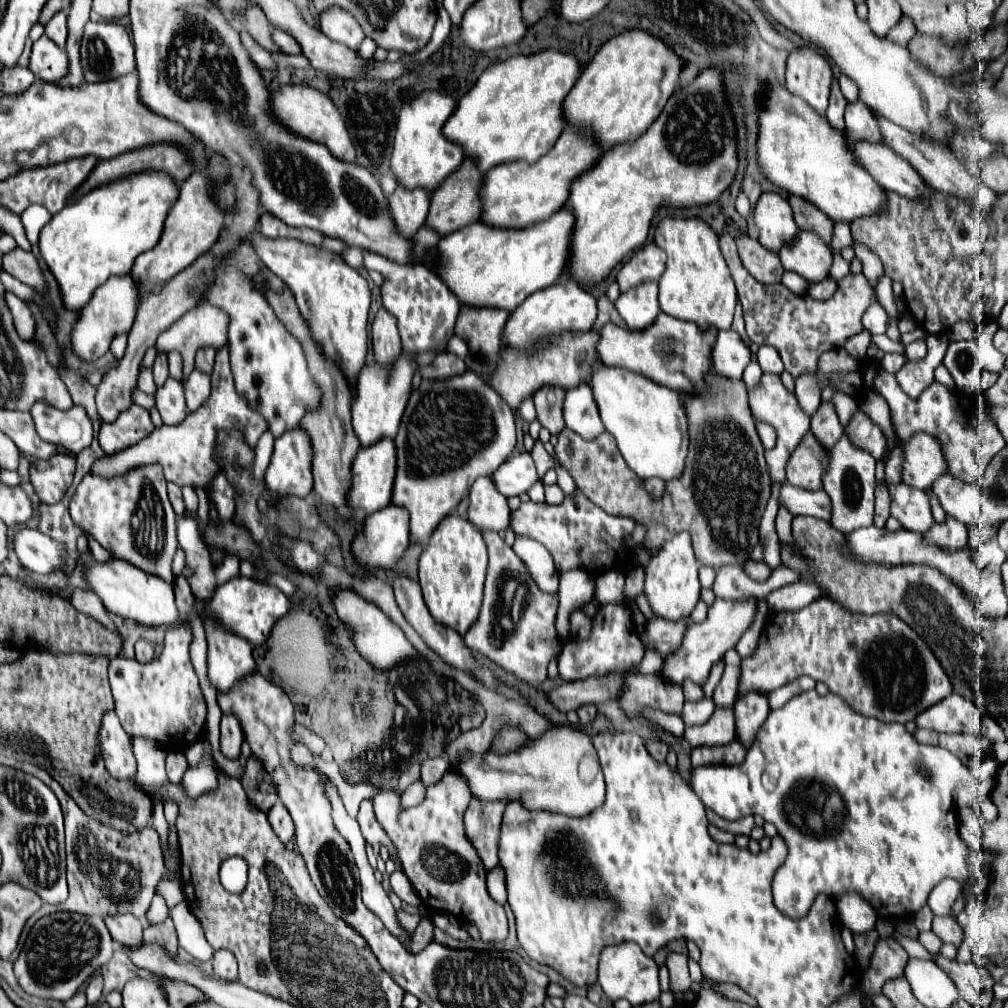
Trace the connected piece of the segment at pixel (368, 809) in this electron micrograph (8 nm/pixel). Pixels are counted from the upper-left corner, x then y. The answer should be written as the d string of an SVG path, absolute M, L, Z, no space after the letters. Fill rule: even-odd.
M363 800L361 802L361 810L359 810L359 826L361 826L361 834L369 844L383 844L389 848L393 862L397 862L397 852L393 852L393 842L389 840L389 836L385 836L385 830L381 828L381 824L377 824L377 818L373 816L373 804L371 800Z

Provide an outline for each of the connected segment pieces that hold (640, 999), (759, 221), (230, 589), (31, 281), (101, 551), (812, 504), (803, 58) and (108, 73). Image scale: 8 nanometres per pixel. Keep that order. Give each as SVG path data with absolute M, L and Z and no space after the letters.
M621 942L617 946L607 946L601 952L599 984L601 984L601 988L603 988L603 992L607 994L609 1000L625 998L633 1006L659 1000L659 994L661 994L657 962L651 956L645 956L641 952L641 948L637 948L637 944L633 944L633 942Z
M777 192L761 194L753 218L759 230L759 242L771 252L779 252L779 248L789 244L799 232L789 202Z
M237 576L237 578L229 580L229 582L225 582L225 584L221 584L215 590L213 600L199 614L199 620L203 624L207 620L215 622L219 628L223 628L227 632L233 632L235 636L241 636L243 640L247 640L253 646L259 646L269 636L273 624L279 618L283 618L289 612L289 608L291 608L291 602L289 602L289 598L279 588L275 588L271 584L255 582L253 578Z
M13 248L11 252L3 254L3 270L35 290L43 288L43 276L35 256L23 248Z
M87 535L88 545L94 555L94 559L99 562L106 562L109 558L112 558L110 552L105 550L91 535Z
M783 484L779 504L787 506L787 510L793 516L799 516L799 514L813 516L813 518L821 518L827 522L831 516L831 504L829 504L829 496L825 496L825 490L811 492L805 488L791 486L791 484Z
M797 46L787 58L787 88L815 112L825 114L831 90L831 64L815 46Z
M87 22L83 42L81 42L81 64L87 82L105 82L115 80L117 76L125 76L135 70L135 48L129 38L125 26L117 22Z

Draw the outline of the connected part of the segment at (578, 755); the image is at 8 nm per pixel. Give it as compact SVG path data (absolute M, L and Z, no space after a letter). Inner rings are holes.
M557 726L545 732L541 738L533 740L527 748L519 748L517 752L511 752L507 756L495 756L495 754L465 756L463 762L457 764L455 768L459 768L459 772L465 774L471 786L471 794L481 800L501 800L501 798L521 800L527 808L549 810L565 816L591 814L605 802L605 778L593 742L585 732L573 730L571 726Z

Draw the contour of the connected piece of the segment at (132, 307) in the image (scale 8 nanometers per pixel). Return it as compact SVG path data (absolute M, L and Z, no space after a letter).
M131 274L111 276L103 286L99 286L93 292L89 304L79 312L79 316L75 320L75 326L71 330L71 350L73 350L73 354L83 362L99 360L107 352L113 336L117 336L119 332L129 332L131 330L137 306L139 306L139 294L137 294L137 288L135 288L135 282L133 282Z

